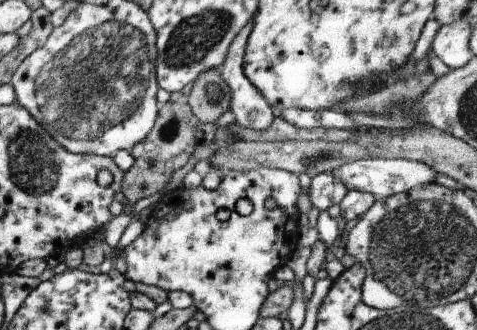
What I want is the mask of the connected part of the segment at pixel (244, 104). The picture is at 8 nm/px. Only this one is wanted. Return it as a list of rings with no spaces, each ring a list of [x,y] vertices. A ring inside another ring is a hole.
[[[253,17],[230,43],[220,77],[230,93],[229,110],[234,114],[236,125],[256,131],[270,127],[274,117],[272,107],[243,75],[243,50],[250,34]]]

